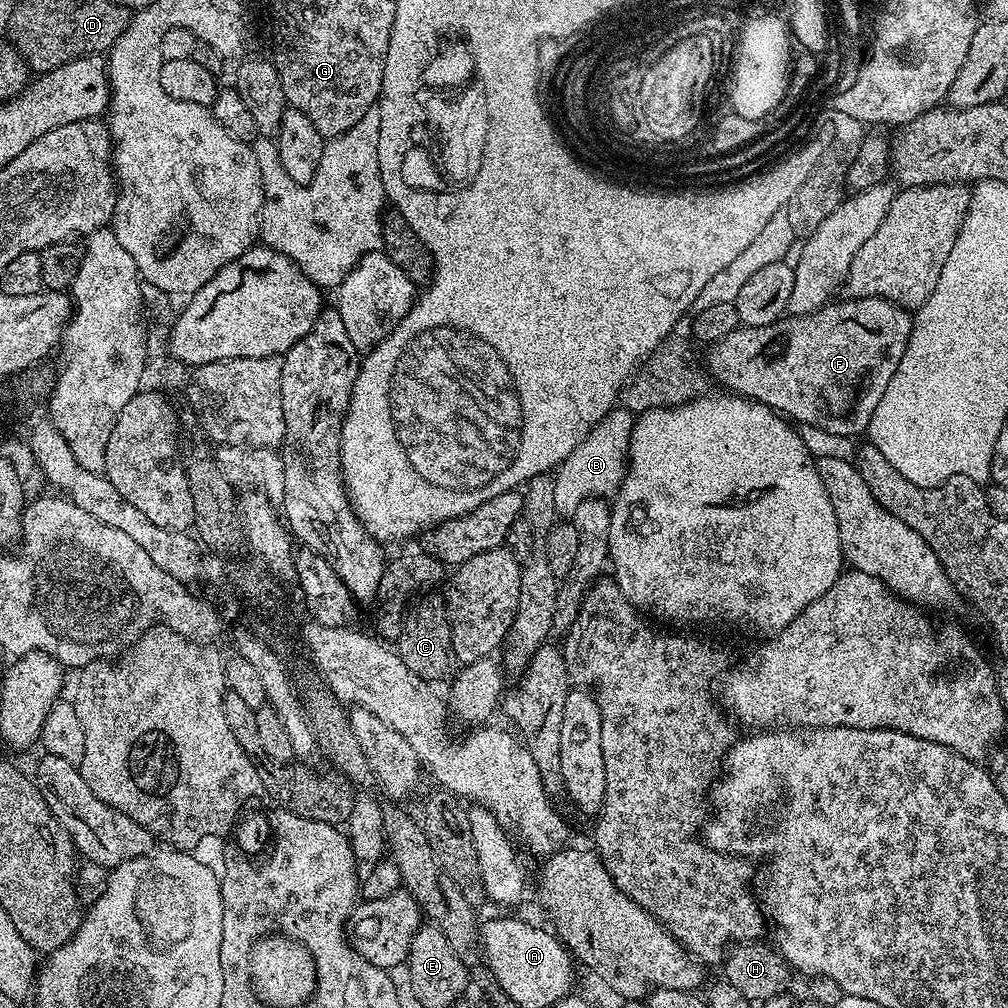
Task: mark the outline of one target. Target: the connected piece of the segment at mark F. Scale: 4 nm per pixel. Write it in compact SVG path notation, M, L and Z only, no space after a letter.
M877 296L843 299L804 316L785 315L770 326L736 328L707 349L707 375L725 384L729 393L765 404L797 425L809 424L832 436L867 433L870 418L874 418L874 410L878 410L878 402L882 402L882 394L886 394L886 386L890 386L902 354L906 354L914 316L909 309Z

